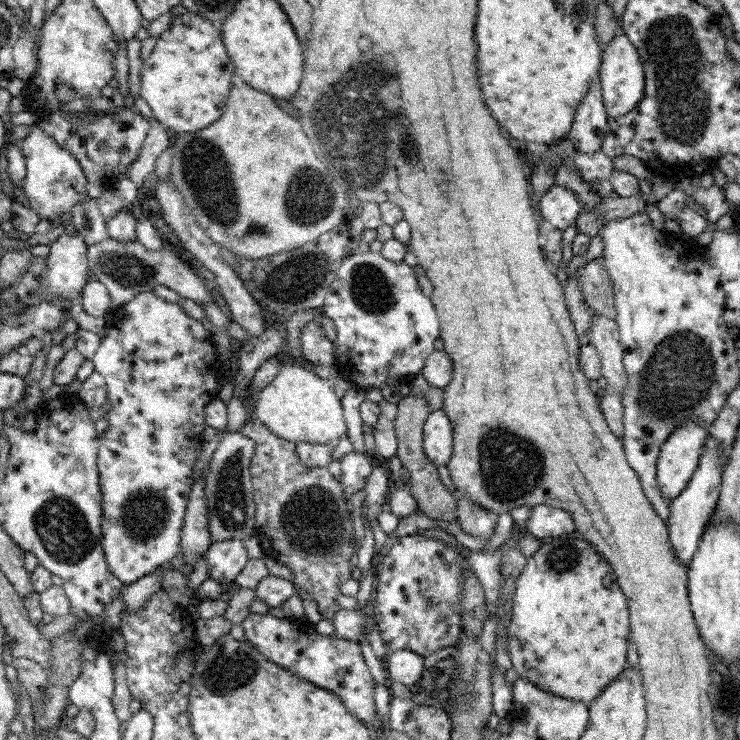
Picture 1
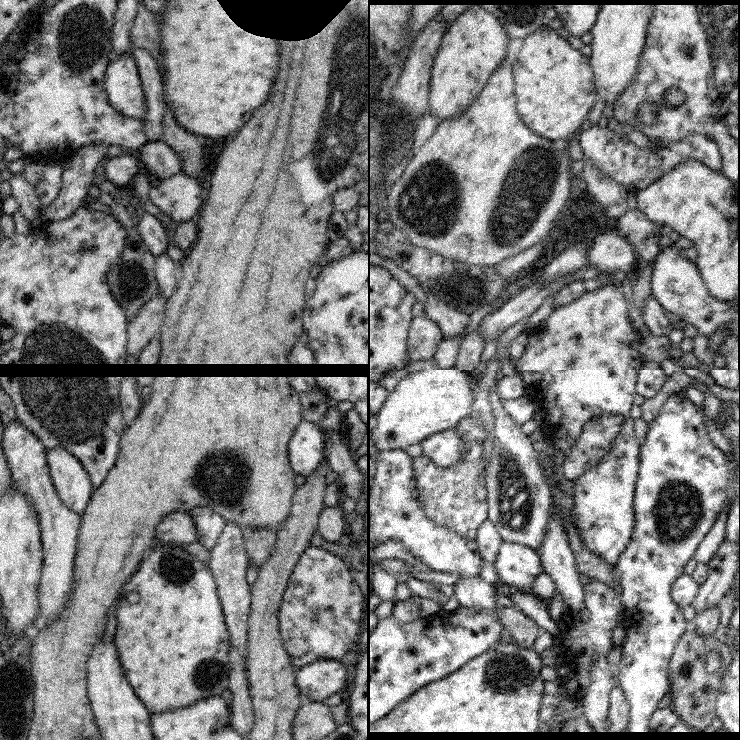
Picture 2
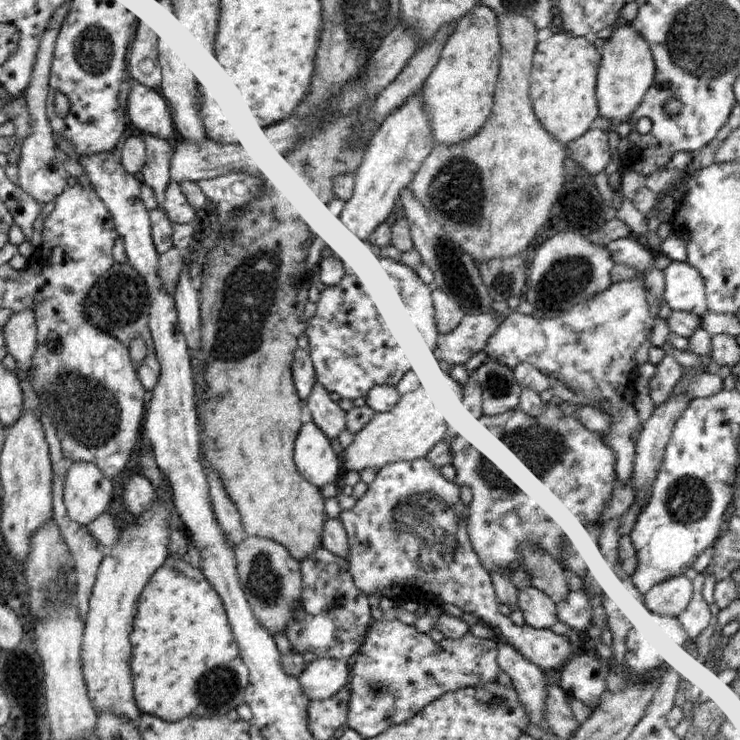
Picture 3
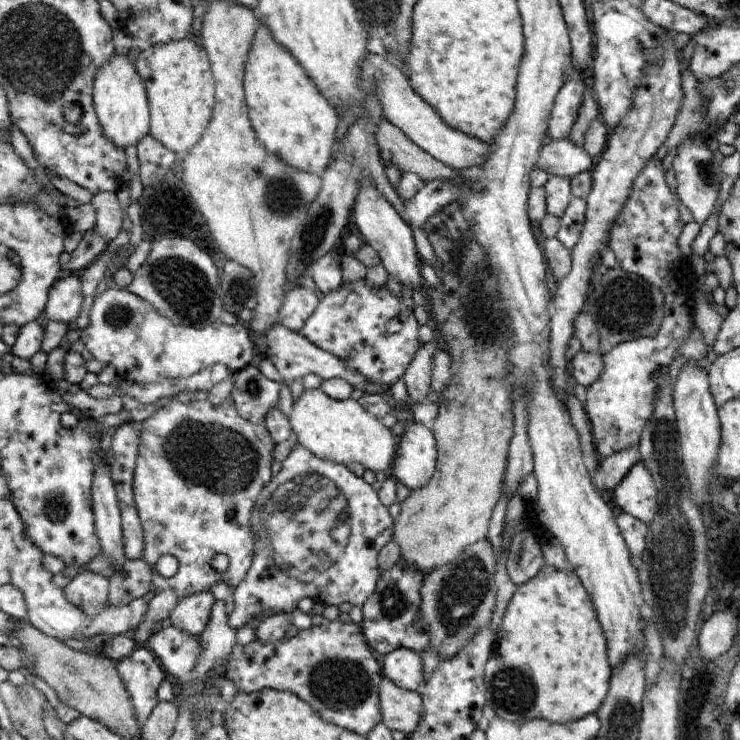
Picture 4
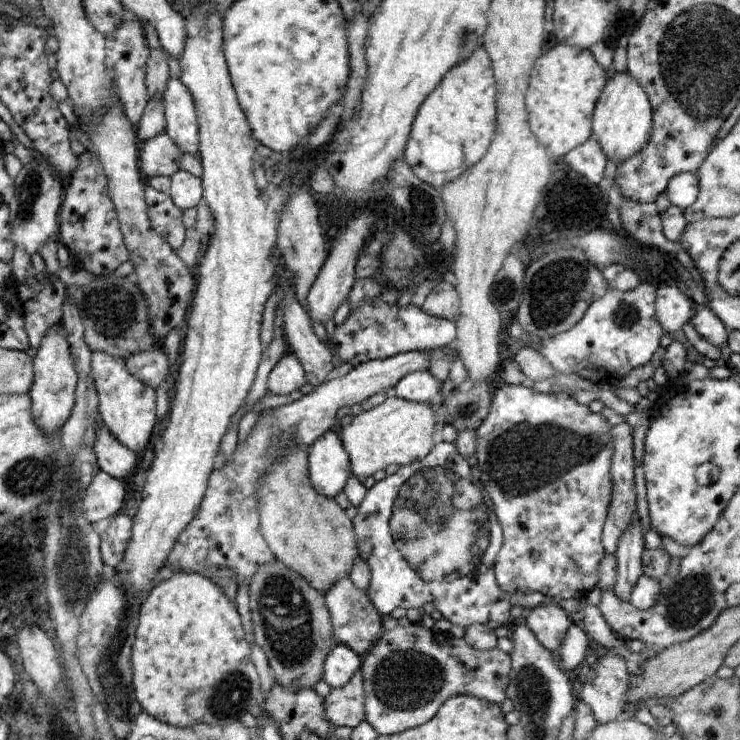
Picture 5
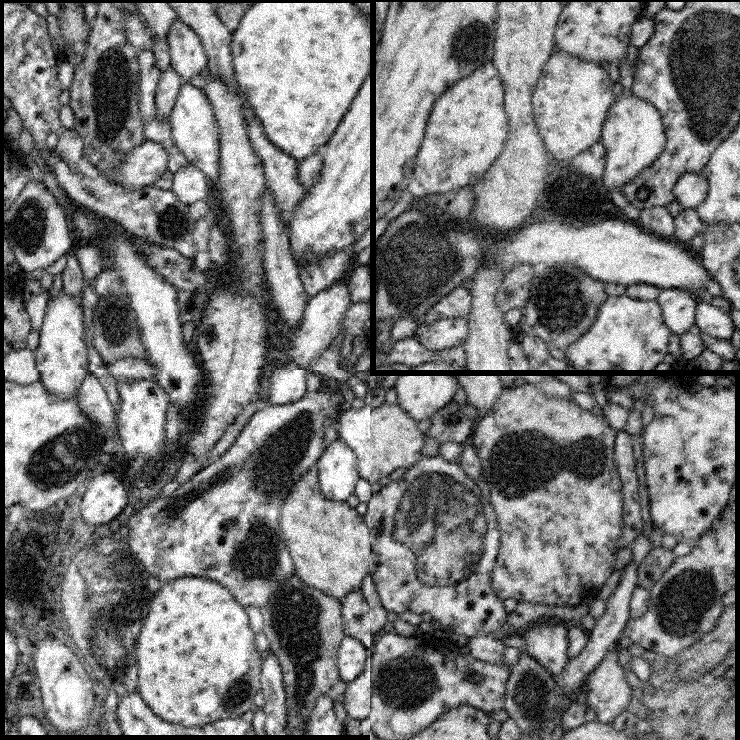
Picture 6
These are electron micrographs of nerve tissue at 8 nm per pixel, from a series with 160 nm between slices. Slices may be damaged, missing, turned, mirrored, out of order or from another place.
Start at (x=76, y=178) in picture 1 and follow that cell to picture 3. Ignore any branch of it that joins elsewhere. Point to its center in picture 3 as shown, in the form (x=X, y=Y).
(x=729, y=237)

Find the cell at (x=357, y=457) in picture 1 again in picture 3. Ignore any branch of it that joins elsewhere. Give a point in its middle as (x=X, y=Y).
(x=408, y=538)

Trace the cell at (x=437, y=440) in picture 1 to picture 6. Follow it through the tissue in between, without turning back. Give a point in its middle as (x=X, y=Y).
(x=337, y=467)

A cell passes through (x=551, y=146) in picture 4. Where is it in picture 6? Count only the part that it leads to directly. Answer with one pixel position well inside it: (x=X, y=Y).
(x=146, y=165)

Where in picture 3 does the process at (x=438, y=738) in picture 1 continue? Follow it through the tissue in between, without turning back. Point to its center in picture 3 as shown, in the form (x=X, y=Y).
(x=326, y=716)

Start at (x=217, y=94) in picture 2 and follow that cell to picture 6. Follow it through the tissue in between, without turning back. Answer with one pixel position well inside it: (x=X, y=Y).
(x=300, y=55)

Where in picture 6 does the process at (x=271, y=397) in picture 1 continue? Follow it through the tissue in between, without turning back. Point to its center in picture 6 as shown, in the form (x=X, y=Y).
(x=388, y=440)

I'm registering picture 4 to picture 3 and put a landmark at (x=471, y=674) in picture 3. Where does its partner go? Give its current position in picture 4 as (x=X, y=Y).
(x=264, y=671)

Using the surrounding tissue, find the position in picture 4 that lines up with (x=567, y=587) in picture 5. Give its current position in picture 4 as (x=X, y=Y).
(x=172, y=587)

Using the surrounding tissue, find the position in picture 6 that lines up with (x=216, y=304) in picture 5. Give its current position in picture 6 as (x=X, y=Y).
(x=220, y=307)

